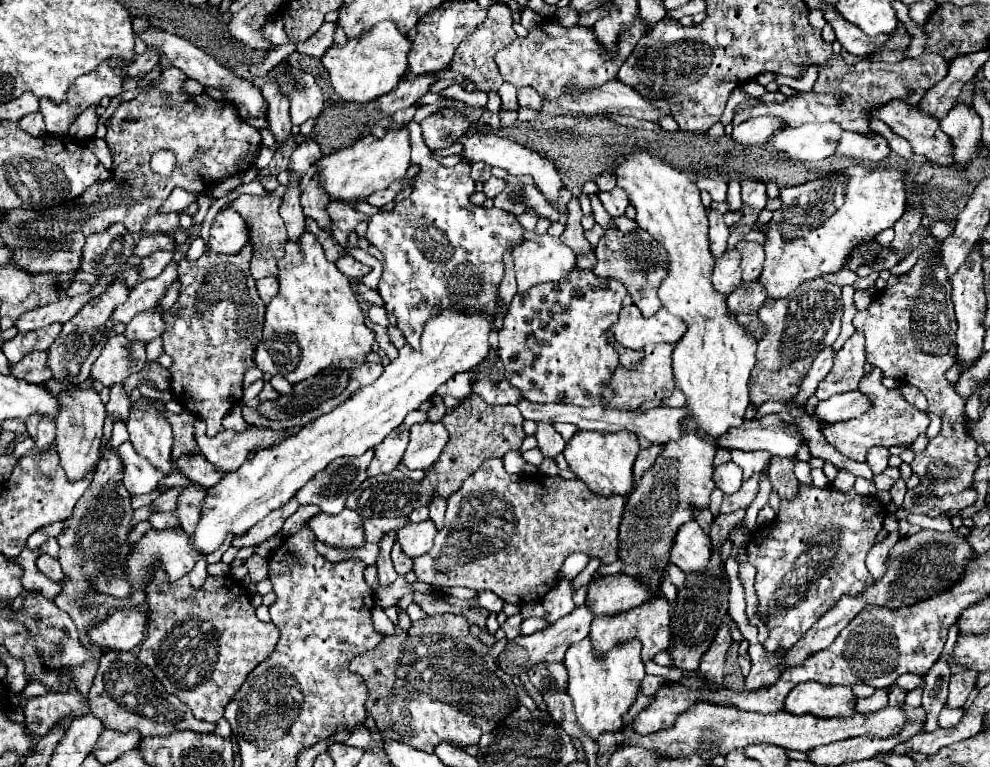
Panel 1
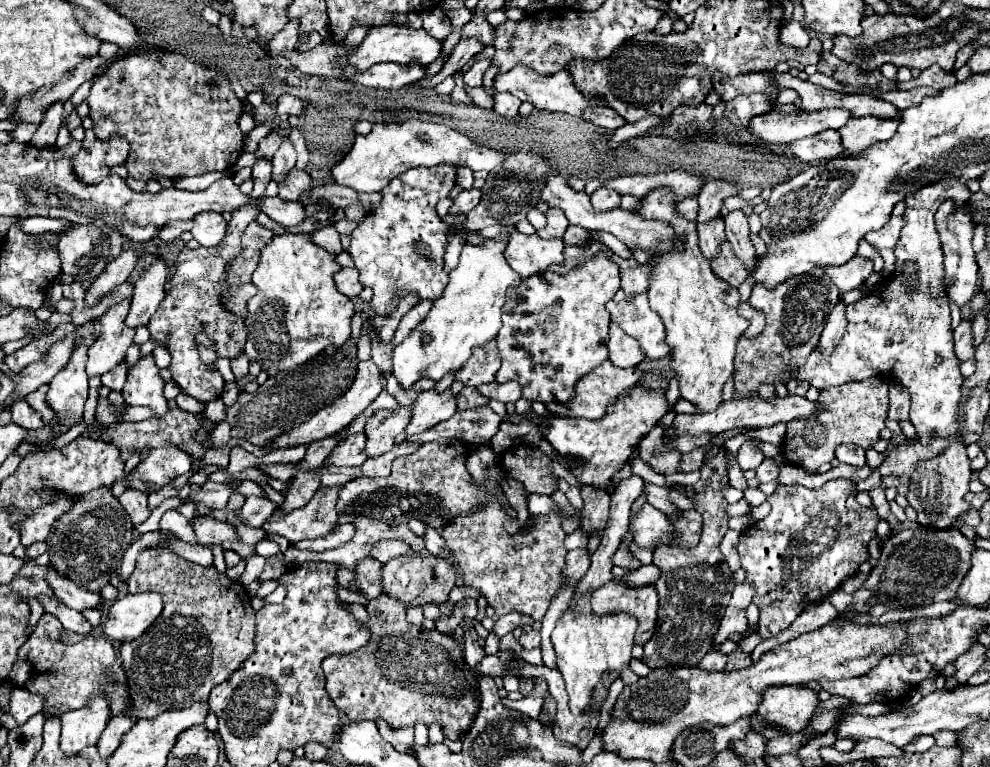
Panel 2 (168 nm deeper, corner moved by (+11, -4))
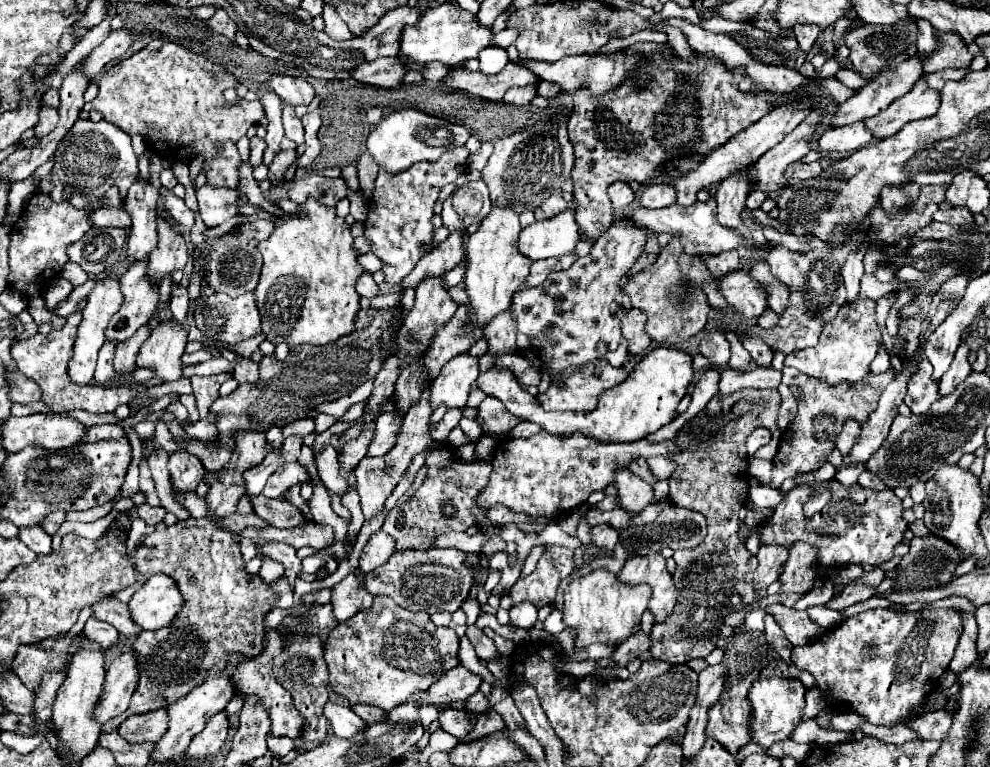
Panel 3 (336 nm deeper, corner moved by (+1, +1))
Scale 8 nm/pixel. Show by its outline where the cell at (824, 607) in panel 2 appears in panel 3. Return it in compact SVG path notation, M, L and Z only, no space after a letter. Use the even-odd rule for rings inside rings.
M848 584L840 596L834 596L830 602L826 602L826 608L832 608L832 610L842 610L842 608L848 608L856 602L864 602L868 600L870 596L876 594L876 588L874 586L868 586L868 584Z

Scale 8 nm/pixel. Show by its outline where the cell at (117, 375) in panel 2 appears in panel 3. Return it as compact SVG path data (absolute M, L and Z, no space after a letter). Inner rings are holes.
M146 324L146 326L142 326L142 328L138 328L132 338L128 338L128 340L124 340L124 342L120 342L120 344L116 346L114 368L116 368L120 374L134 370L134 366L136 366L136 354L138 354L138 350L140 350L142 342L144 342L148 336L150 336L150 326Z

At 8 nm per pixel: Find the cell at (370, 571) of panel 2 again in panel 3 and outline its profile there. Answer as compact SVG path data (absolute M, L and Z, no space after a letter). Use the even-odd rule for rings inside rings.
M348 574L340 584L336 584L332 588L332 610L334 610L334 618L338 622L344 622L348 618L352 618L356 612L370 608L372 604L372 596L368 596L364 584L358 582L358 578L354 574Z

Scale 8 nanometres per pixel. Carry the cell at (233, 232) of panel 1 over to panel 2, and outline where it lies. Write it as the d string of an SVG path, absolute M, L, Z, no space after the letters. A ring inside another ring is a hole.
M200 213L194 217L192 235L202 247L216 247L226 237L228 223L220 213Z

